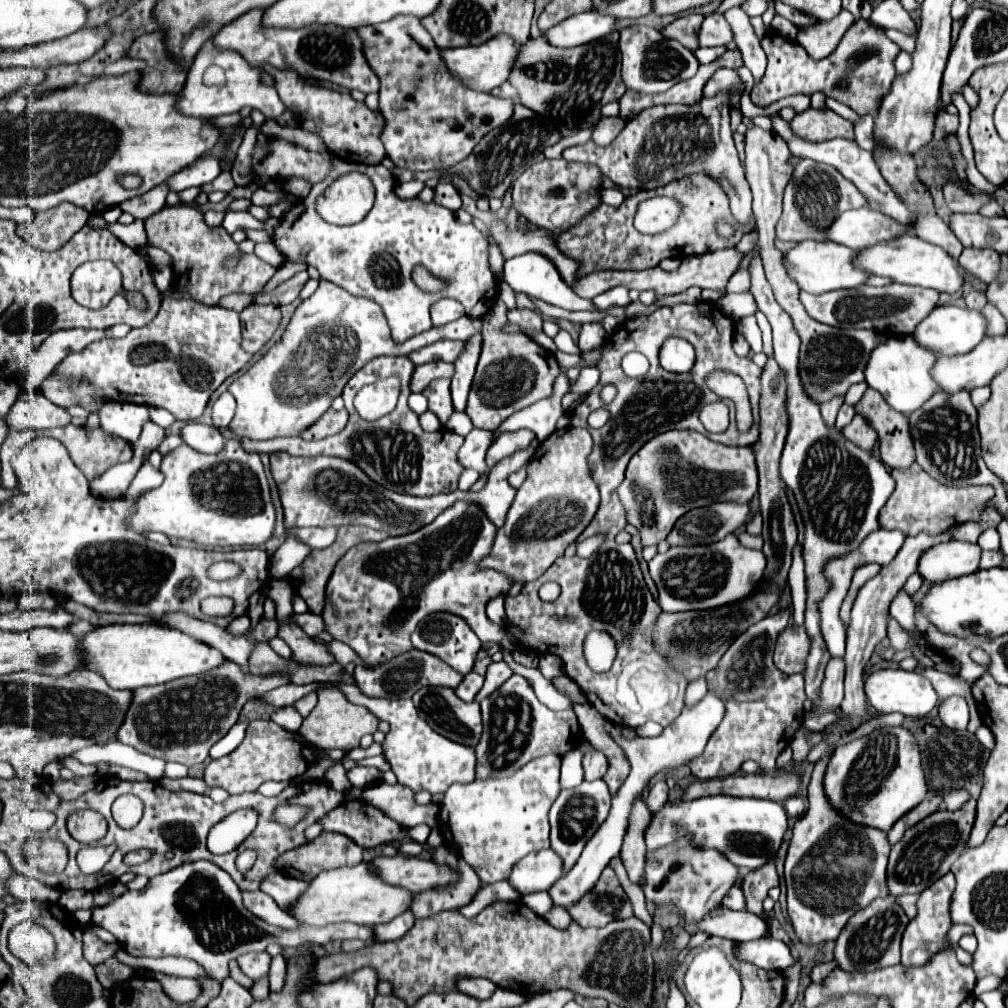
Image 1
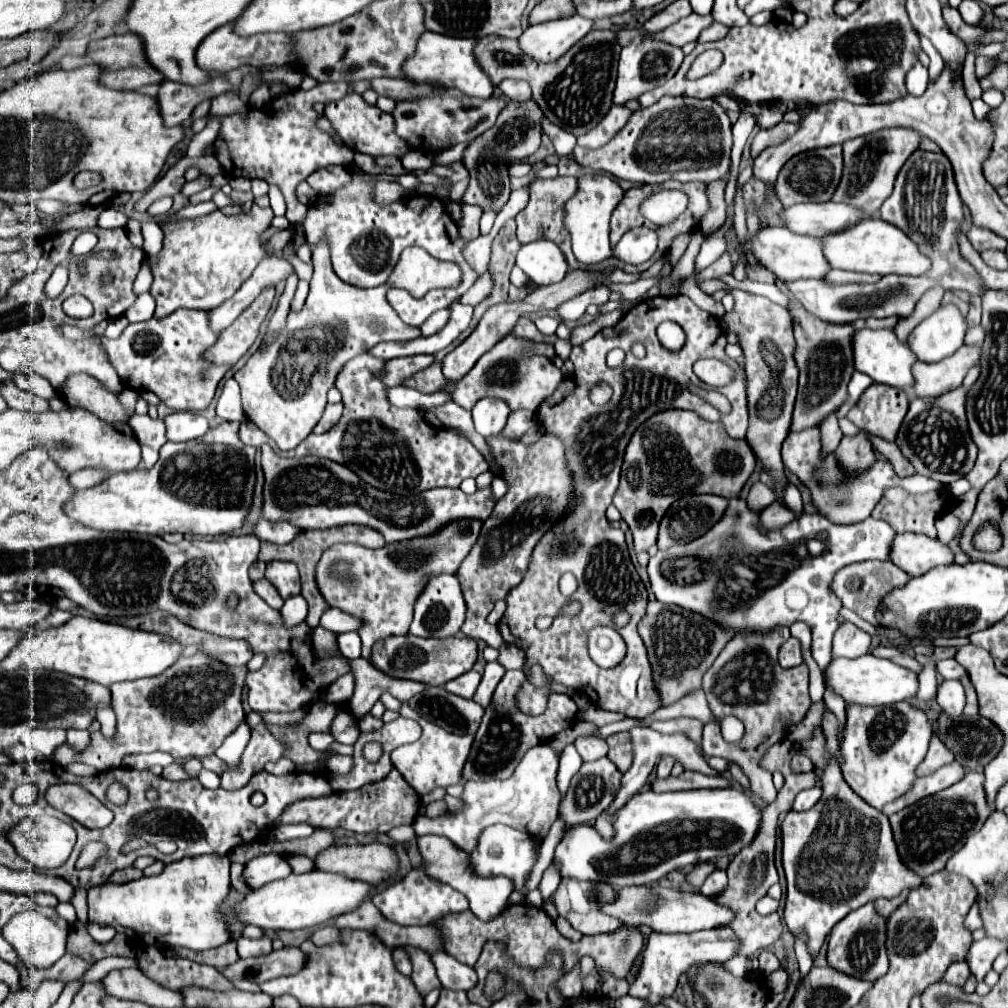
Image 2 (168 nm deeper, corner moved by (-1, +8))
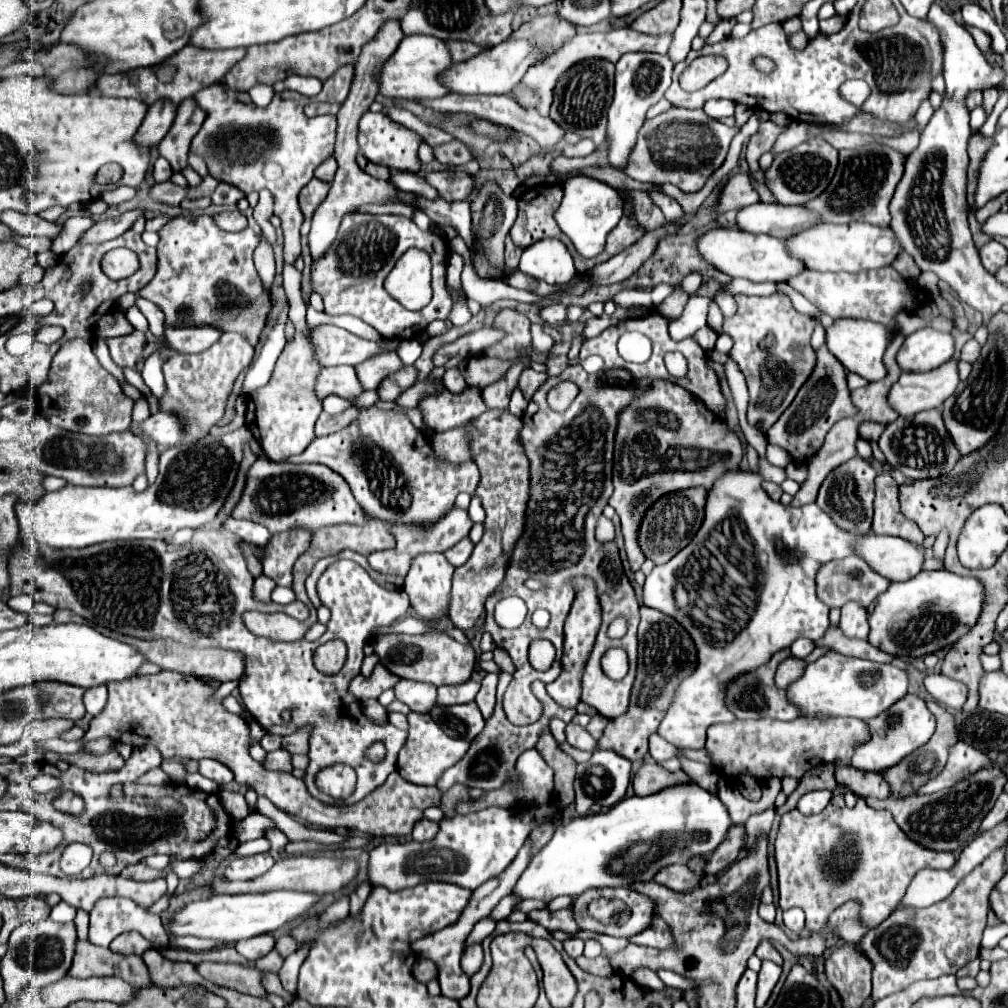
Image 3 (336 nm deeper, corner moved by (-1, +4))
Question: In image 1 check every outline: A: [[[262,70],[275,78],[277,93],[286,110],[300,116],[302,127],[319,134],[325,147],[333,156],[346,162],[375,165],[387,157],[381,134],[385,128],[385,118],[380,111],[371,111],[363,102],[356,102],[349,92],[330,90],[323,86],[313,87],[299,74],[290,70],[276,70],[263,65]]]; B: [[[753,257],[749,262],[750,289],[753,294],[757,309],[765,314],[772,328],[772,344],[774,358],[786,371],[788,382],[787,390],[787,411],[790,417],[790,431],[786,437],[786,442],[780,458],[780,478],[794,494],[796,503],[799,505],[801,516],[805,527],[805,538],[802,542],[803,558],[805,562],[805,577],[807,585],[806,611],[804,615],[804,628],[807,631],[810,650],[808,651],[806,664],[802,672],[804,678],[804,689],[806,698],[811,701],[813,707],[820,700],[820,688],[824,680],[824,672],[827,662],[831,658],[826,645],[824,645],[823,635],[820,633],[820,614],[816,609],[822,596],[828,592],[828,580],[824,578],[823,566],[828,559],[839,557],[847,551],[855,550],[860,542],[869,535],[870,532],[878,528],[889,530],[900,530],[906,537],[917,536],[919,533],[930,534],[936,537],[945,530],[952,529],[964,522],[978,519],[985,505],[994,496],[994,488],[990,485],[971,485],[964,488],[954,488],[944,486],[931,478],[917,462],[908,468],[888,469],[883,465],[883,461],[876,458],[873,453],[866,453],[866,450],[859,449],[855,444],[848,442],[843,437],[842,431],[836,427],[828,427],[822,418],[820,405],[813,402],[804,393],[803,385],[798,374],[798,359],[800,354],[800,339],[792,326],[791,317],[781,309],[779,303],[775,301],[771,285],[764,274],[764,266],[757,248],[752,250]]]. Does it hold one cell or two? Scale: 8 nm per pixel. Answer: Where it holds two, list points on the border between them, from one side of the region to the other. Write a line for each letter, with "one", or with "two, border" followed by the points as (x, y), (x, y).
A: one
B: two, border (890, 469), (889, 473), (895, 482), (895, 487), (878, 512), (877, 521), (880, 527)

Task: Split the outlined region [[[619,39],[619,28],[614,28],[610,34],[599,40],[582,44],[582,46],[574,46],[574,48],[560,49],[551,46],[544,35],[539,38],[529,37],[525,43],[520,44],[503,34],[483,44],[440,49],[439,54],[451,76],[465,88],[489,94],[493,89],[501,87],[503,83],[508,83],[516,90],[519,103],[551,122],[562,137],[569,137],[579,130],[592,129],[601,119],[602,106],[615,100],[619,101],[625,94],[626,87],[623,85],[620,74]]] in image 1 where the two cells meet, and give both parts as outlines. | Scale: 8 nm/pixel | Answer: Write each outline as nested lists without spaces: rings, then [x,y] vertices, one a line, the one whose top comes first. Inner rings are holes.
[[[614,28],[599,40],[560,49],[551,46],[544,35],[529,37],[521,44],[506,83],[516,90],[519,103],[551,122],[562,137],[592,129],[601,119],[602,106],[619,101],[626,91],[620,74],[619,39],[619,28]]]
[[[503,34],[491,38],[491,40],[483,42],[483,44],[440,49],[439,54],[451,76],[459,81],[462,86],[479,93],[489,94],[492,93],[493,89],[506,83],[520,49],[522,49],[520,43],[512,41],[510,37]]]

